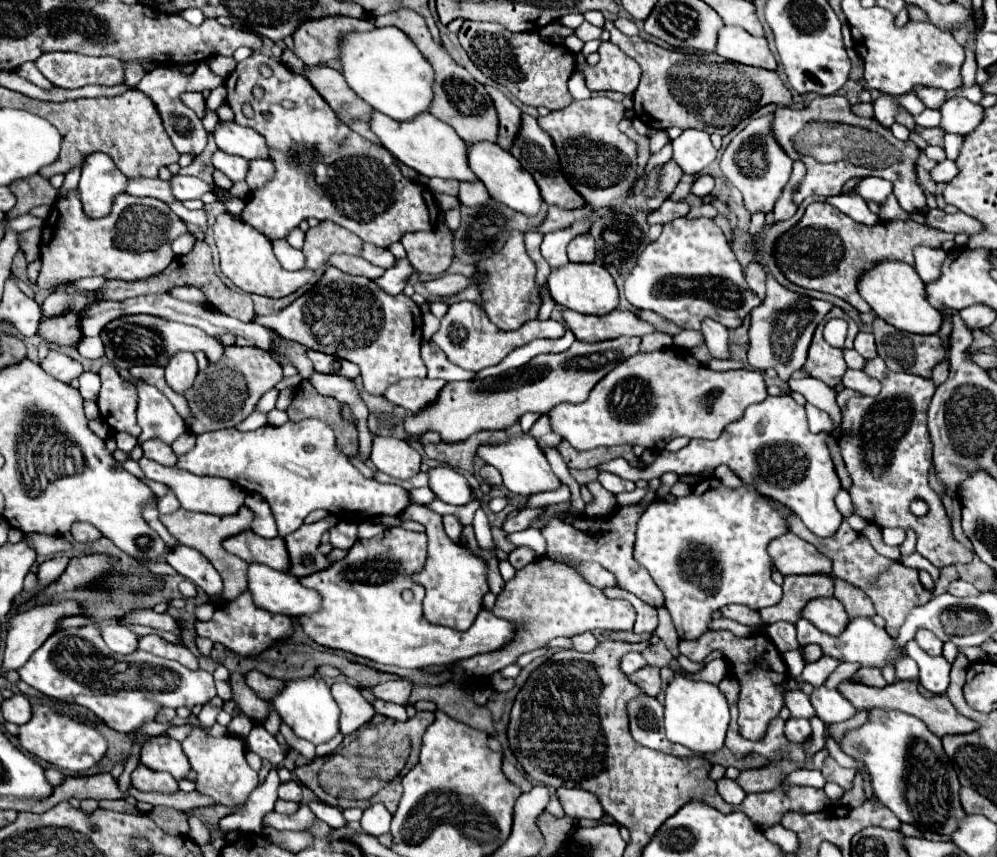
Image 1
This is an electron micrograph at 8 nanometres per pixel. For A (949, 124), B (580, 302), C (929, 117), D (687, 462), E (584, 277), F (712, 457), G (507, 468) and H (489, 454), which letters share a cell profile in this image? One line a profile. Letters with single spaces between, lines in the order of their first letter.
A
B E
C
D F
G H

